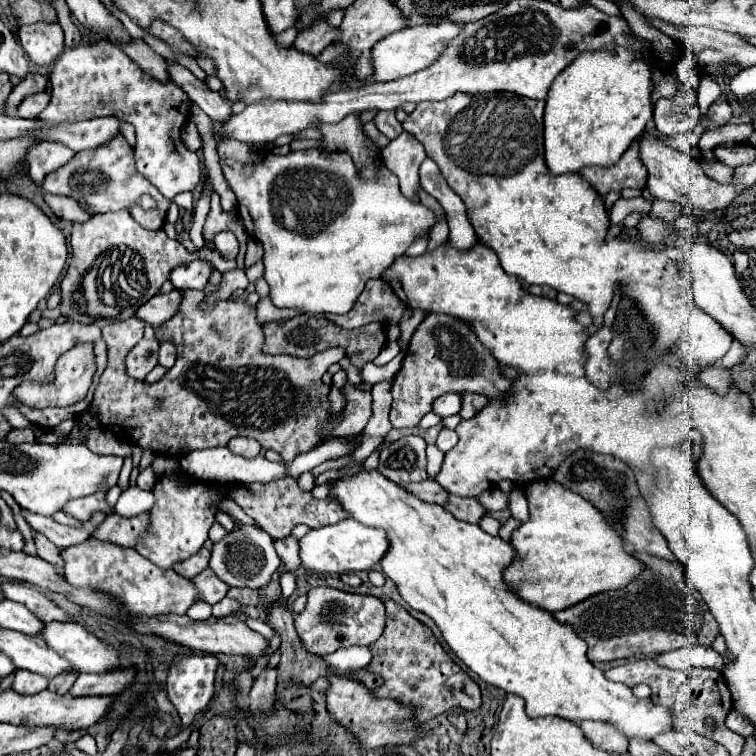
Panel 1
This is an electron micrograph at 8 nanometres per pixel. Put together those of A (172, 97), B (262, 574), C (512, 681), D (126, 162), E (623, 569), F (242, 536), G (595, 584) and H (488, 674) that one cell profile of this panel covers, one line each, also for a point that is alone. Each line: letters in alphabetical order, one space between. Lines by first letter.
A
B F
C H
D
E G

